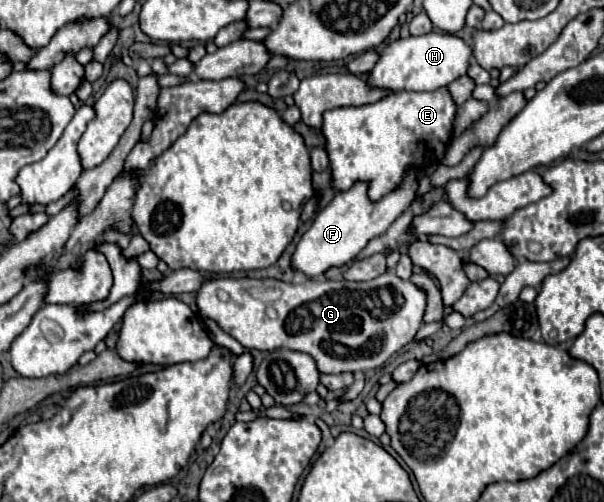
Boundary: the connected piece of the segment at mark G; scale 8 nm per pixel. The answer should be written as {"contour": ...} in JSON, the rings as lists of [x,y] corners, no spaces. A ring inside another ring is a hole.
{"contour":[[[385,272],[369,282],[311,278],[301,284],[291,284],[273,278],[217,278],[199,286],[195,302],[201,318],[217,322],[223,332],[235,336],[247,350],[289,348],[313,356],[319,372],[343,374],[379,368],[395,352],[405,348],[423,322],[427,294],[411,280],[401,280],[395,272]]]}

